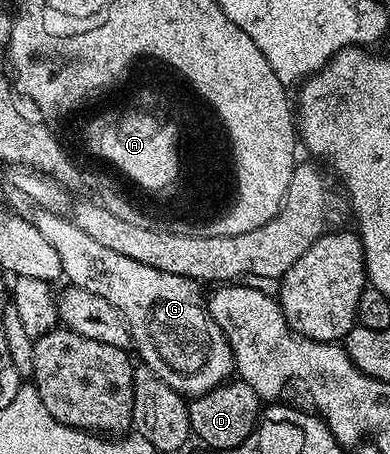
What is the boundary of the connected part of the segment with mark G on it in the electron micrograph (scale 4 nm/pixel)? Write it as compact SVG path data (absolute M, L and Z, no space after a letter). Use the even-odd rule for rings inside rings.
M42 209L34 213L36 214L33 215L34 223L41 229L41 233L45 233L45 237L61 257L63 275L71 278L68 280L74 286L89 289L89 293L97 293L97 297L105 297L109 305L118 309L119 316L123 318L131 334L134 354L136 356L139 354L143 358L140 359L142 366L153 369L153 373L157 373L157 377L161 377L165 385L169 385L184 397L203 395L232 378L236 368L231 342L219 330L218 324L201 299L199 303L200 288L192 280L158 271L149 265L141 265L141 261L133 261L133 257L125 257L121 253L113 253L113 249L105 249L101 241L93 241L93 237L84 233L78 222L71 220L70 223L66 219L68 217L66 214Z

